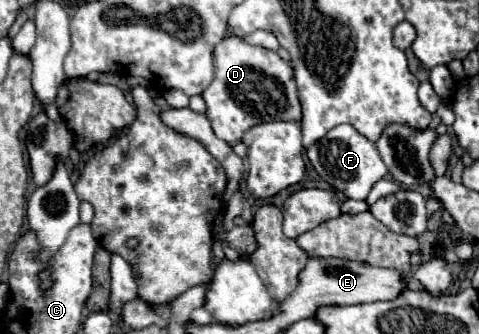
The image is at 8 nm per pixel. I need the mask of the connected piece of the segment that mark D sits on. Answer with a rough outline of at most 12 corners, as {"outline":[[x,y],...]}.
{"outline":[[239,36],[201,96],[217,138],[301,120],[293,68]]}

